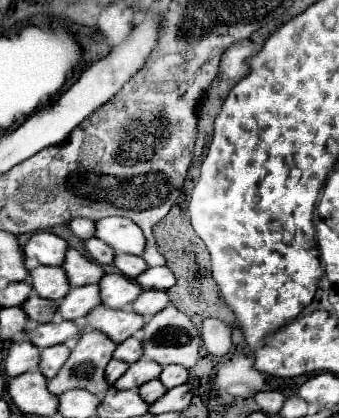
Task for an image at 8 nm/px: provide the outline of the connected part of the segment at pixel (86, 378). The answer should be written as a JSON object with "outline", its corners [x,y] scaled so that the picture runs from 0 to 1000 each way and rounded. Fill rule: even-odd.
{"outline":[[[263,792],[263,797],[245,797],[233,806],[233,821],[227,830],[209,840],[209,854],[198,859],[192,878],[174,888],[168,907],[145,907],[145,935],[162,940],[162,945],[180,945],[192,935],[209,935],[209,931],[257,931],[280,945],[310,945],[322,926],[316,907],[310,907],[310,878],[322,868],[322,859],[333,854],[333,840],[339,840],[345,821],[333,821],[310,797],[298,792]]]}

